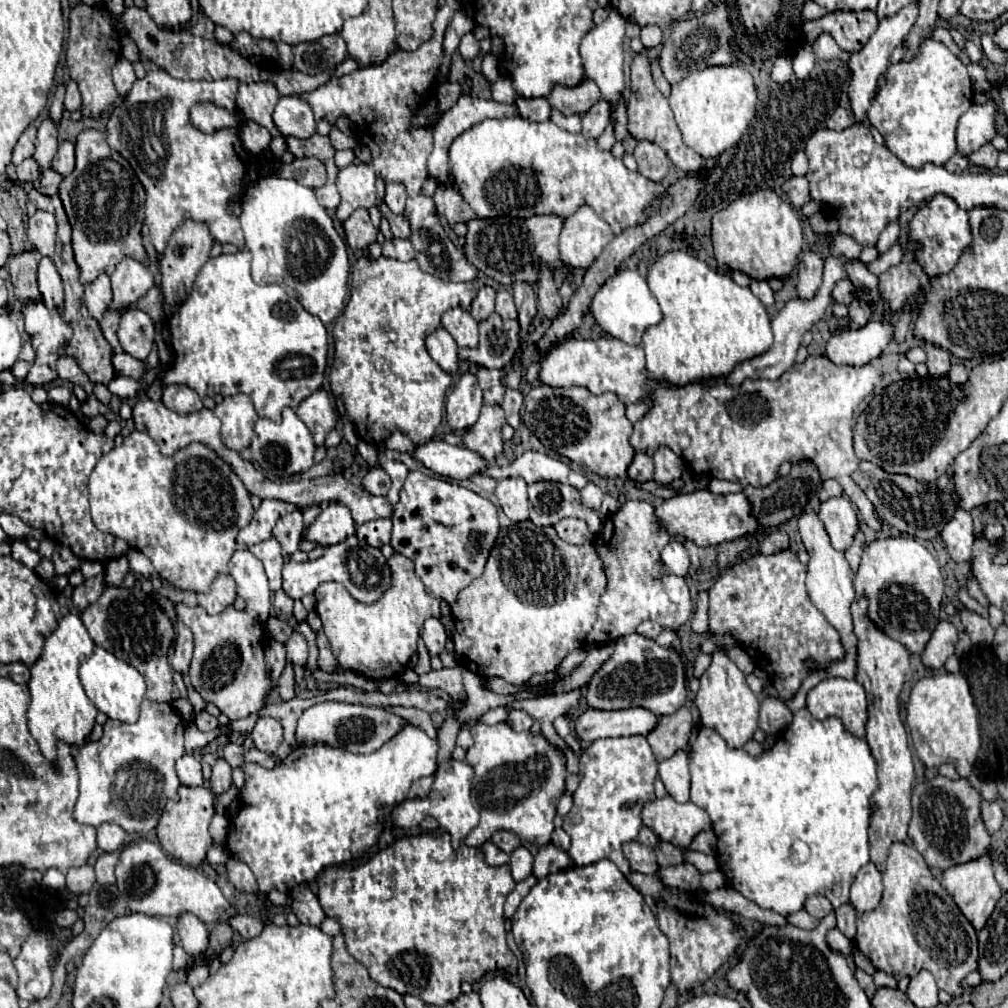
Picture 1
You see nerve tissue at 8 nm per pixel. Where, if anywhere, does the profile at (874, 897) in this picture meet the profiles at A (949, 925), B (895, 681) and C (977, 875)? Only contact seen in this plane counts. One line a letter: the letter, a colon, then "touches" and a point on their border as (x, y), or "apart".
A: touches (880, 899)
B: touches (876, 867)
C: apart

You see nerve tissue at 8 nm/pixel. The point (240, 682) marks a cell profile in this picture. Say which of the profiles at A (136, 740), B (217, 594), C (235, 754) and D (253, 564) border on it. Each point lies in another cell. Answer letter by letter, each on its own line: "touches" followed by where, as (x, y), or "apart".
A: apart
B: touches (209, 612)
C: apart
D: touches (254, 617)

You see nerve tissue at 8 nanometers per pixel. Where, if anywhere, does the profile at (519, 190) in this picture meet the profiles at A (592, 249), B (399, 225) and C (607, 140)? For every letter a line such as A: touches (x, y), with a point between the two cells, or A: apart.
A: touches (595, 213)
B: apart
C: touches (601, 149)

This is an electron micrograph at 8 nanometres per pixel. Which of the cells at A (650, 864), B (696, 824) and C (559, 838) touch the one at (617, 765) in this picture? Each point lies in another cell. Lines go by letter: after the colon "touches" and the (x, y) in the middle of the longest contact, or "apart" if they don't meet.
A: touches (624, 855)
B: touches (642, 809)
C: touches (568, 836)

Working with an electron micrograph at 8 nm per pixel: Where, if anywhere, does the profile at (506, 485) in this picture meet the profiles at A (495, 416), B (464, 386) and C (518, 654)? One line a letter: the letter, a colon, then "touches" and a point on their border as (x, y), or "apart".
A: apart
B: apart
C: touches (520, 521)

